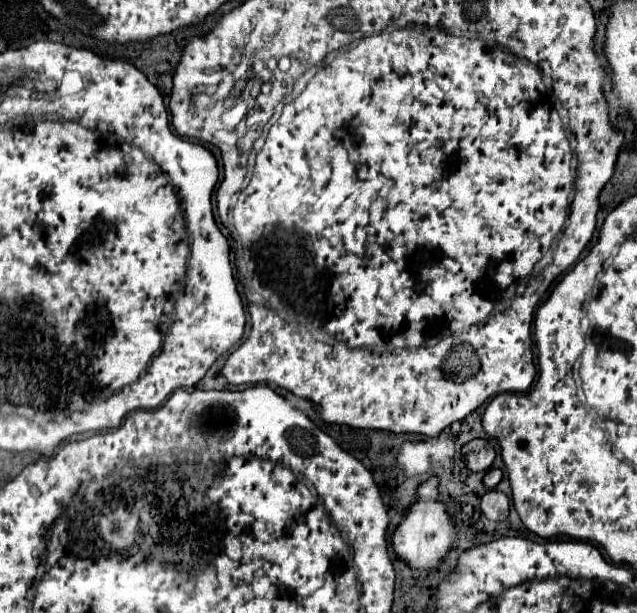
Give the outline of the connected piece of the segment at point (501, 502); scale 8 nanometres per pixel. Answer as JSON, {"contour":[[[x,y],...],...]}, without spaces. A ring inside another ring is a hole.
{"contour":[[[499,489],[487,491],[483,495],[483,499],[481,499],[481,511],[491,521],[507,519],[507,515],[509,515],[509,499],[507,499],[507,495],[503,491],[499,491]]]}

